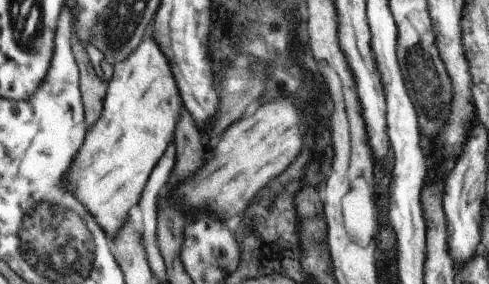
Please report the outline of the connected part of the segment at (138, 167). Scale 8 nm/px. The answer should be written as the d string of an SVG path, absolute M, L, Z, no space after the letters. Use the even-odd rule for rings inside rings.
M152 40L141 42L127 59L115 64L113 69L113 78L107 83L101 117L87 129L83 143L76 151L74 163L65 176L65 186L92 214L100 228L114 238L129 220L130 208L139 204L151 172L172 142L176 118L182 106L168 60Z

